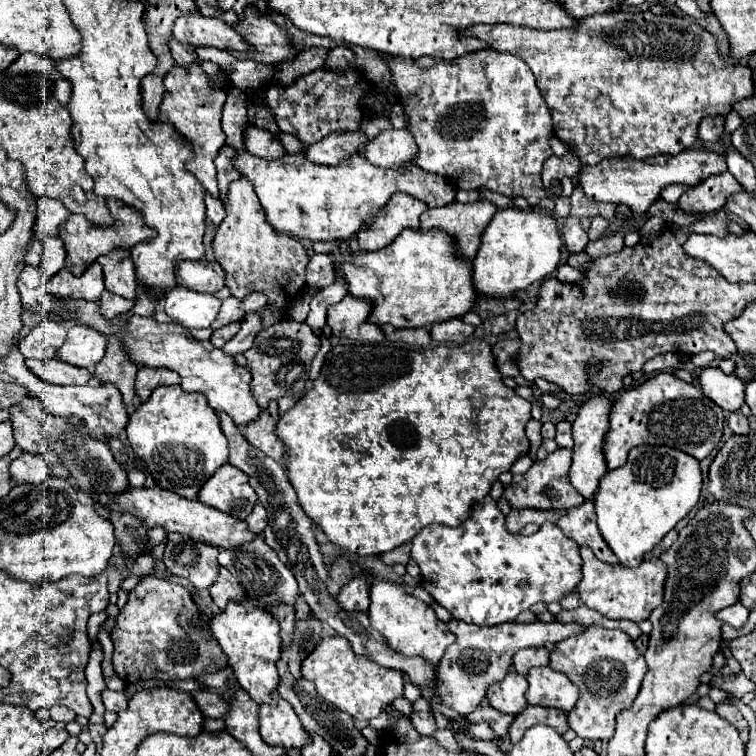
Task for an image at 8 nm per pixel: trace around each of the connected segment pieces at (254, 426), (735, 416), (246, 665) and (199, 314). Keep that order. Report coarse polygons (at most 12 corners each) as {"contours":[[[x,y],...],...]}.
{"contours":[[[276,401],[260,413],[260,419],[244,425],[250,445],[280,461],[284,455],[274,433],[278,421]],[[740,411],[730,413],[728,425],[736,435],[750,431]],[[228,603],[210,631],[240,687],[274,703],[280,625]],[[188,287],[164,295],[164,311],[186,329],[210,327],[222,301]]]}

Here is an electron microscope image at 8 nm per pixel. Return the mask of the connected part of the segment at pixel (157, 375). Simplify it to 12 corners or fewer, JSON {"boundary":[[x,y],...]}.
{"boundary":[[140,367],[134,389],[146,401],[156,387],[180,383],[176,371]]}

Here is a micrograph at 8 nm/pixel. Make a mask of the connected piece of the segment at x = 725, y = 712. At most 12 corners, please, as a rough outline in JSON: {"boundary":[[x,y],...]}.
{"boundary":[[722,703],[716,713],[738,729],[748,743],[748,723],[732,703]]}

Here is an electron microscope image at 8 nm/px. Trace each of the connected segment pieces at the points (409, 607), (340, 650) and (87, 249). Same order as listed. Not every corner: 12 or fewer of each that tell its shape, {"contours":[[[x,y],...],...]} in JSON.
{"contours":[[[372,579],[368,617],[388,647],[434,667],[456,641],[426,603]],[[326,637],[302,661],[320,697],[362,721],[404,693],[404,673]],[[114,201],[114,225],[70,215],[60,227],[66,267],[82,275],[100,255],[156,231]]]}

